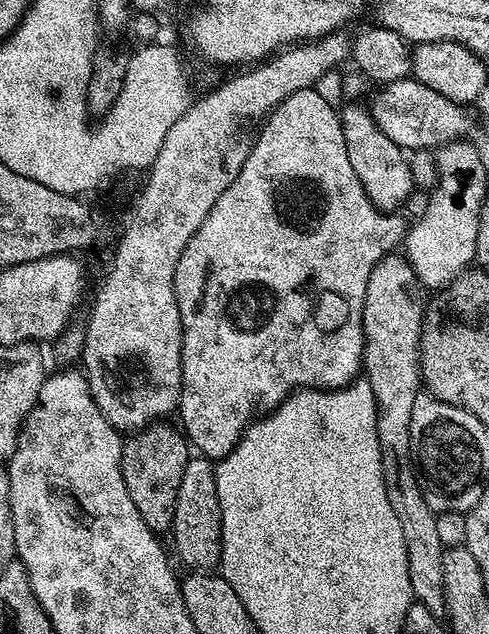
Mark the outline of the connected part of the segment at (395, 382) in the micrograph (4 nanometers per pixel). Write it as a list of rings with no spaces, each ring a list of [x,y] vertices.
[[[390,252],[381,257],[372,267],[372,275],[368,275],[366,294],[364,295],[364,311],[362,312],[362,363],[364,379],[372,387],[372,395],[378,404],[376,419],[376,435],[380,439],[380,459],[384,471],[384,483],[388,491],[388,503],[392,503],[392,511],[396,511],[396,519],[400,519],[400,527],[404,530],[404,547],[408,551],[408,579],[412,579],[412,591],[415,602],[423,604],[428,611],[437,615],[445,614],[444,573],[442,571],[442,555],[444,546],[436,531],[438,514],[424,503],[424,495],[418,486],[418,475],[414,472],[414,464],[410,458],[410,424],[412,423],[412,407],[416,403],[423,388],[422,371],[418,344],[422,334],[423,302],[418,302],[418,293],[414,290],[416,278],[409,261],[397,252]]]

